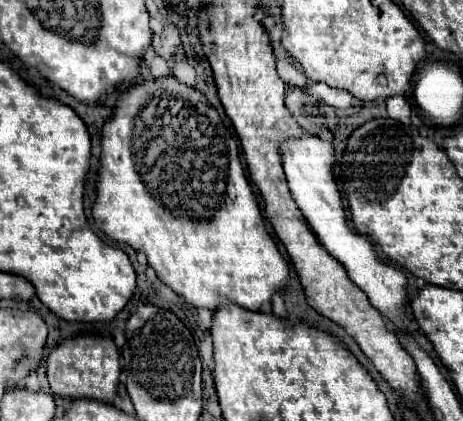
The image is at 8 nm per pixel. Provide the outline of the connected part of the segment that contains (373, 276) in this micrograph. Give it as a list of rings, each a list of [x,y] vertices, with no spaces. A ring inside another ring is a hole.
[[[313,136],[291,138],[283,142],[281,156],[283,156],[283,168],[287,174],[293,200],[301,208],[303,216],[307,218],[319,242],[331,252],[331,256],[335,256],[347,268],[349,278],[367,294],[373,308],[377,308],[391,324],[397,324],[397,328],[405,328],[405,332],[413,332],[411,328],[407,328],[411,324],[411,316],[407,314],[409,284],[405,274],[391,264],[383,264],[371,240],[363,234],[355,234],[355,230],[347,222],[345,204],[339,192],[337,180],[333,176],[333,168],[337,164],[333,146],[327,140],[313,138]]]

